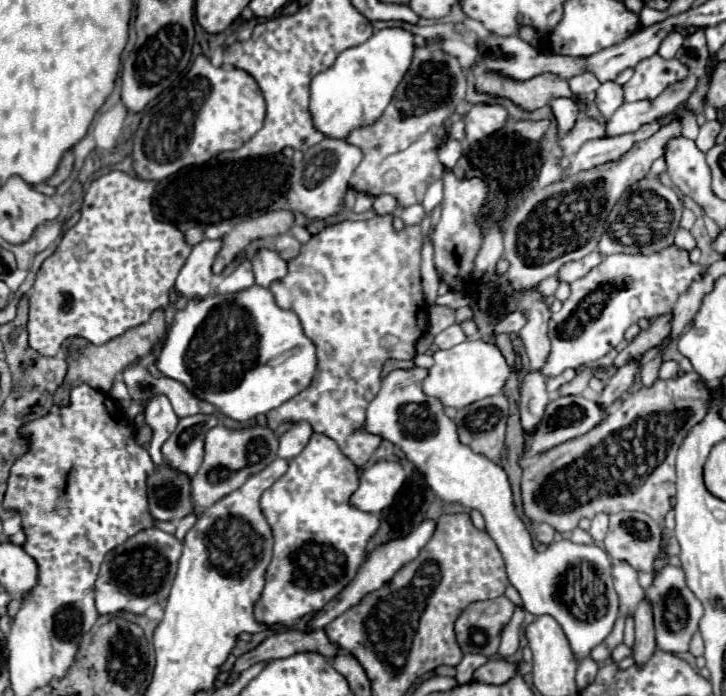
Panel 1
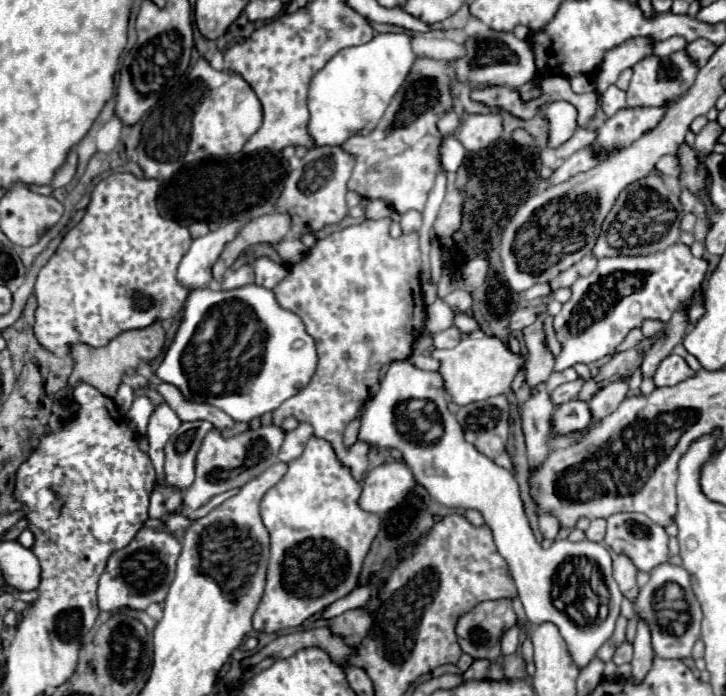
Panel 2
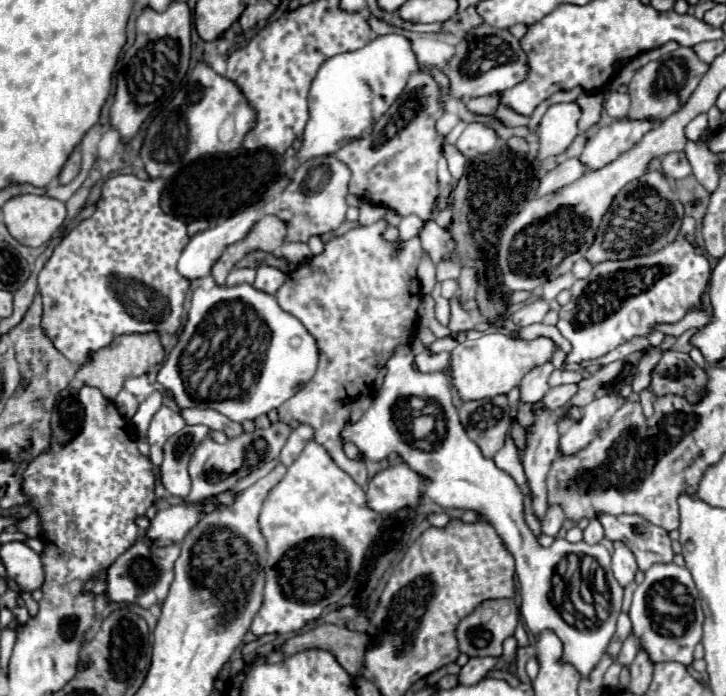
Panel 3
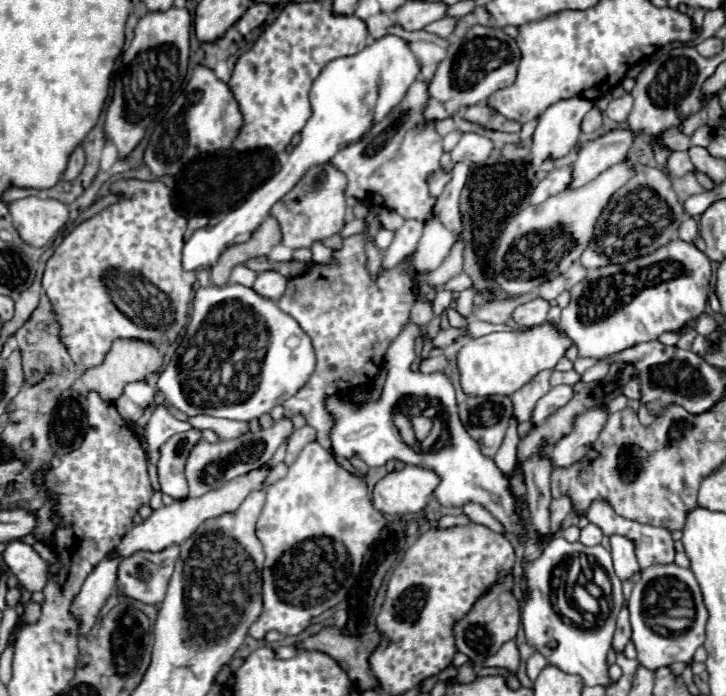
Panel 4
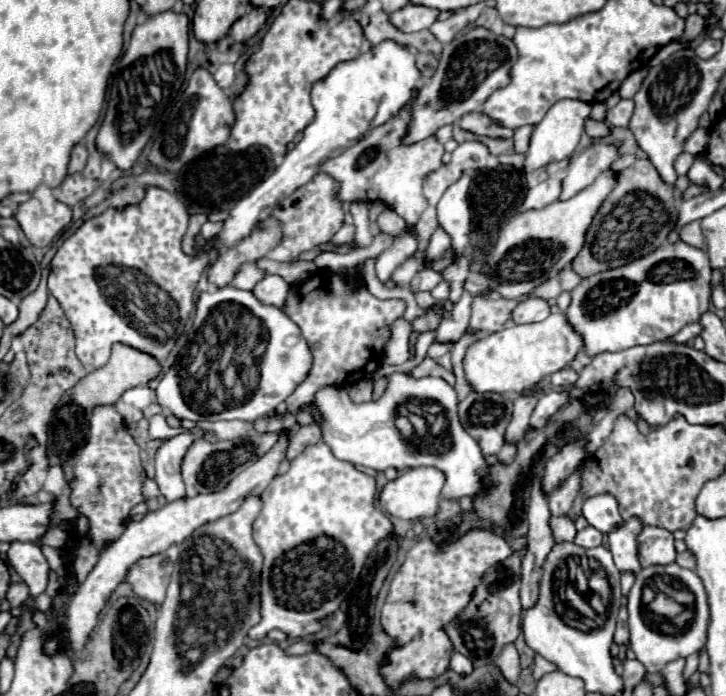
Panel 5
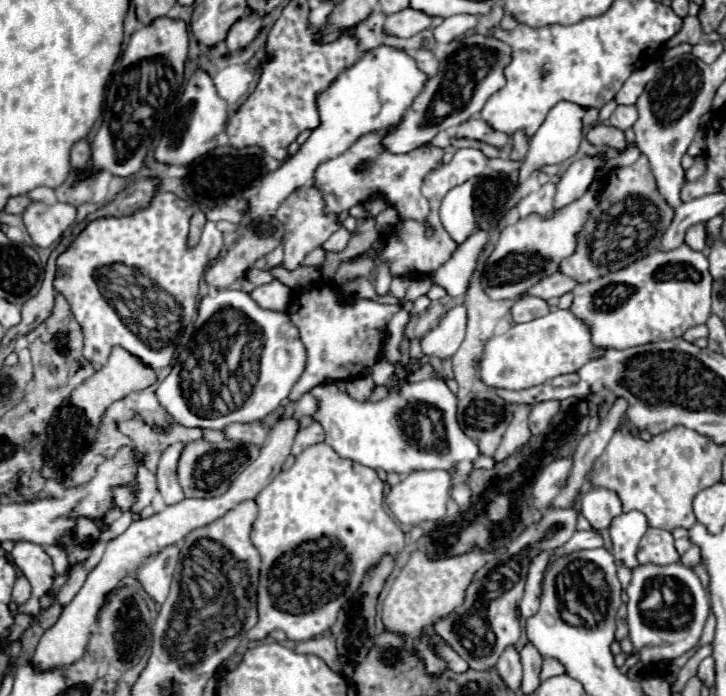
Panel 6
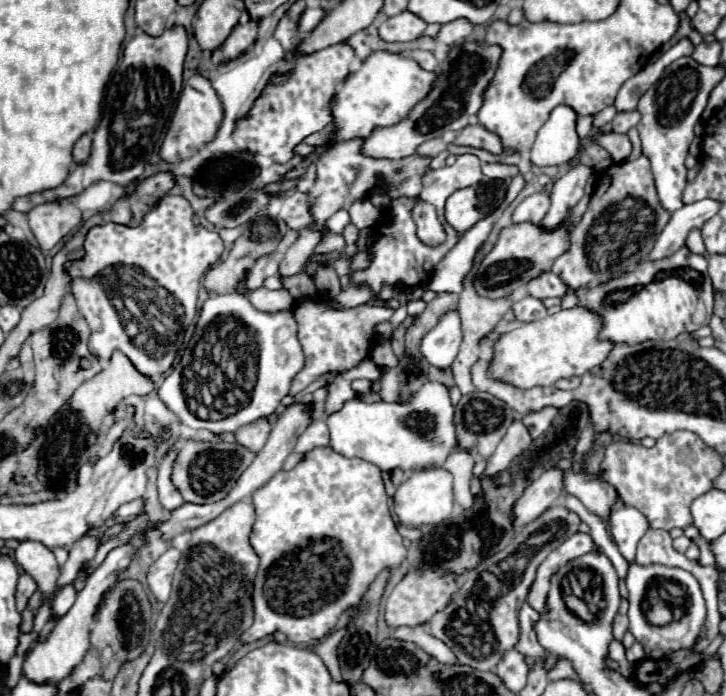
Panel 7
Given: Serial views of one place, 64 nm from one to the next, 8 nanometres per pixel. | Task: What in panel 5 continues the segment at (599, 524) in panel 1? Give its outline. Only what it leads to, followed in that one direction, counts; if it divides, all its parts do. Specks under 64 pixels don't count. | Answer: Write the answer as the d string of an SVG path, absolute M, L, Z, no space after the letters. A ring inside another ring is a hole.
M588 526L584 528L582 532L578 532L574 544L578 546L584 546L584 548L592 548L592 546L600 546L602 544L602 532L596 530L594 526Z

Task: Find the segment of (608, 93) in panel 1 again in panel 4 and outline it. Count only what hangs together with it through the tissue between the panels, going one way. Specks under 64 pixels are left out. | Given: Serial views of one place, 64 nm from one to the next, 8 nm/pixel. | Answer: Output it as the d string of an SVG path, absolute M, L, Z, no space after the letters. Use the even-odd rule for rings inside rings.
M624 94L620 98L610 100L610 104L606 108L606 114L608 114L608 118L612 118L616 122L626 122L630 110L632 110L632 96Z

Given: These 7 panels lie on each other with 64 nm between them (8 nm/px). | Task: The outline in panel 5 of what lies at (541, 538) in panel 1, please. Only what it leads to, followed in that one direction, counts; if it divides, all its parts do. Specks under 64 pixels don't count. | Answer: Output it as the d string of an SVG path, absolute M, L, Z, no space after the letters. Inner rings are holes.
M576 470L562 488L558 488L556 492L550 494L550 512L554 516L564 516L568 514L574 498L578 496L580 490L580 470Z

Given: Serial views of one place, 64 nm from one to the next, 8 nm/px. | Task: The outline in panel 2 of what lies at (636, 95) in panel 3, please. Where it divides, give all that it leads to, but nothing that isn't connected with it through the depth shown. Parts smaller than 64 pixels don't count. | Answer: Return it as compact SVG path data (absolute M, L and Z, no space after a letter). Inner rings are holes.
M684 50L672 54L670 58L648 56L634 66L634 76L626 90L628 106L662 106L666 102L674 102L682 94L686 94L688 88L694 84L696 72L698 72L696 64L688 58L688 54Z

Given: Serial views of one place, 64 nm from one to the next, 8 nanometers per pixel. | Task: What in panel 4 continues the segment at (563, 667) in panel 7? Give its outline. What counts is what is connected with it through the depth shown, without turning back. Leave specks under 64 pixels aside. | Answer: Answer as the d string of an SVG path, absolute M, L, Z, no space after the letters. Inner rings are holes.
M534 652L530 658L528 658L528 678L530 680L536 680L536 676L540 674L540 670L546 666L546 660L544 656L540 656L540 652Z

